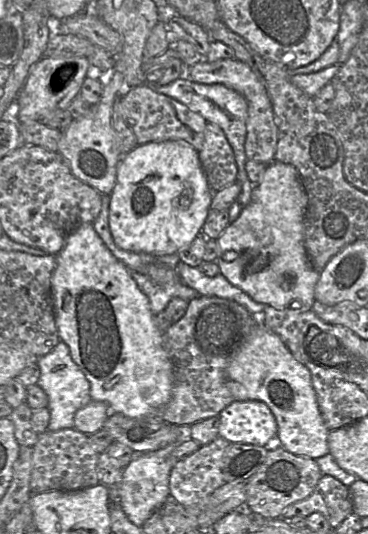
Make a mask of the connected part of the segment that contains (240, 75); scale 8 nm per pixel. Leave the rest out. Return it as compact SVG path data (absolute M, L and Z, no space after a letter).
M235 58L215 62L199 61L194 65L187 65L183 62L183 73L181 73L180 78L202 84L222 84L241 94L248 104L245 140L247 159L262 162L266 165L274 161L278 143L278 128L275 122L273 106L266 88L248 64Z

